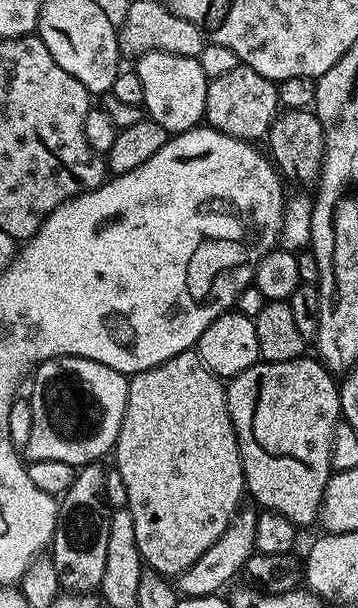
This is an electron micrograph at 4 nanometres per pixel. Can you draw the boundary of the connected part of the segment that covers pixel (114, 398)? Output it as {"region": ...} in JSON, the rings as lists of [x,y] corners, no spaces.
{"region":[[[67,357],[47,358],[35,367],[31,378],[30,401],[34,412],[34,425],[26,451],[31,461],[62,460],[62,464],[79,468],[99,463],[104,460],[100,458],[106,457],[107,454],[109,457],[115,451],[118,432],[122,428],[122,420],[126,412],[129,375],[118,372],[114,368],[106,368],[106,364],[98,364],[98,360]]]}

